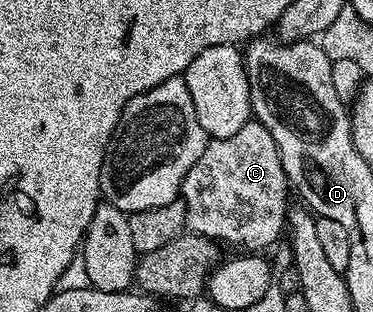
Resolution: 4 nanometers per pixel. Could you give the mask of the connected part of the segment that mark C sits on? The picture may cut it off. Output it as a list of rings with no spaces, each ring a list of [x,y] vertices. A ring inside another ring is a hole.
[[[256,119],[246,121],[234,135],[226,139],[211,138],[204,154],[193,164],[182,184],[181,200],[185,203],[186,226],[189,232],[210,240],[243,245],[243,250],[258,251],[273,246],[284,233],[286,211],[290,206],[290,184],[282,165],[279,149],[271,132]]]

